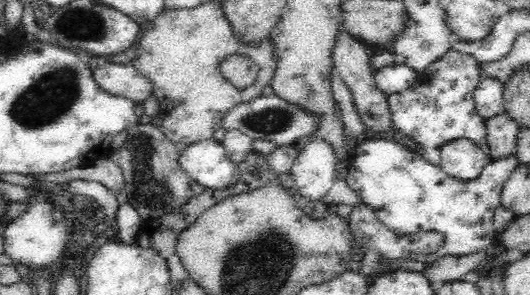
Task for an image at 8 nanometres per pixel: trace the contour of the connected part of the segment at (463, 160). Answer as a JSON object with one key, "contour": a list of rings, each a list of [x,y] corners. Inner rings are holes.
{"contour":[[[453,139],[439,149],[440,166],[449,177],[461,180],[479,177],[481,170],[490,163],[488,153],[472,139]]]}

